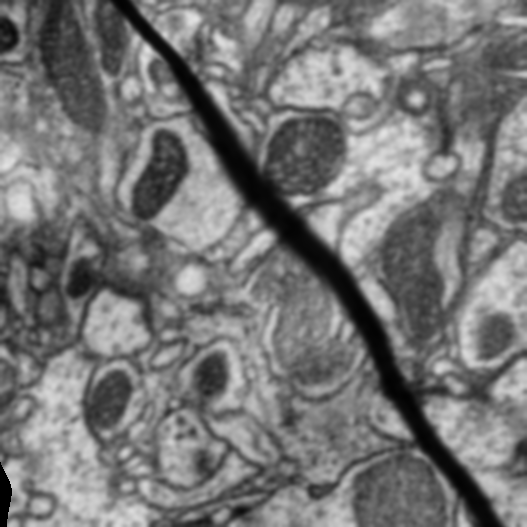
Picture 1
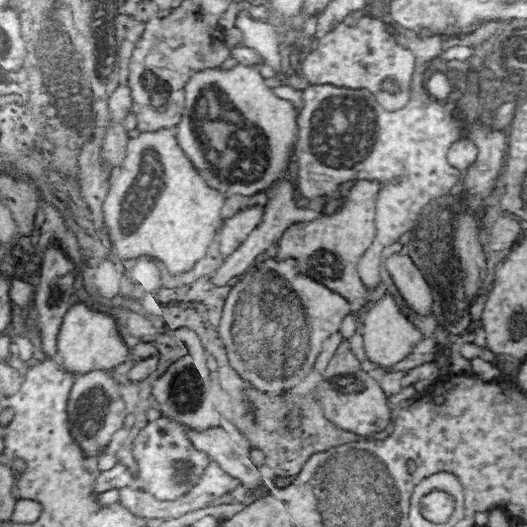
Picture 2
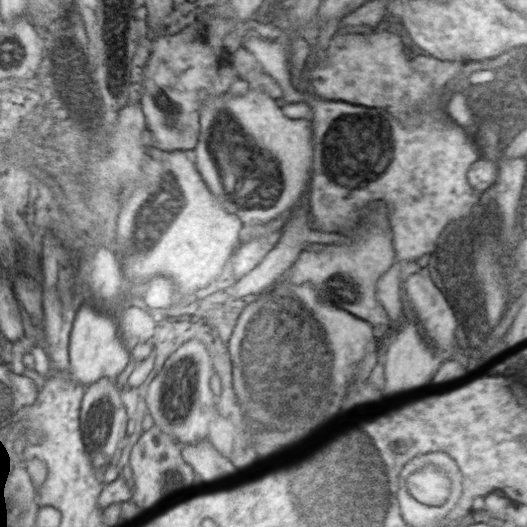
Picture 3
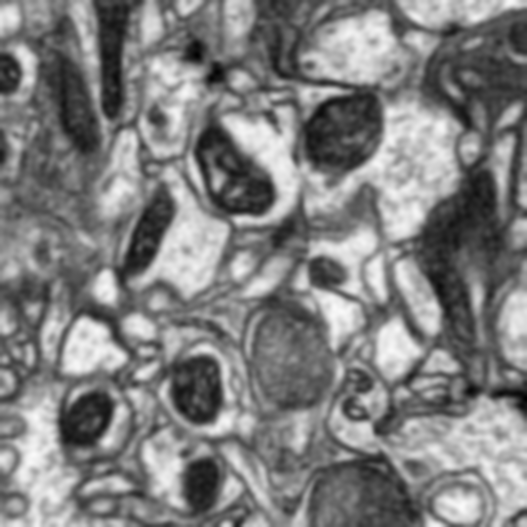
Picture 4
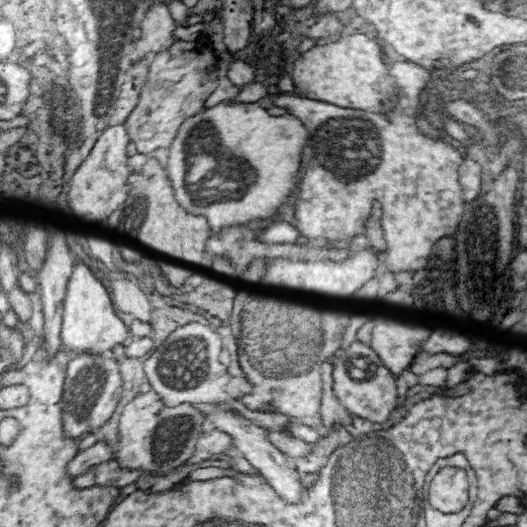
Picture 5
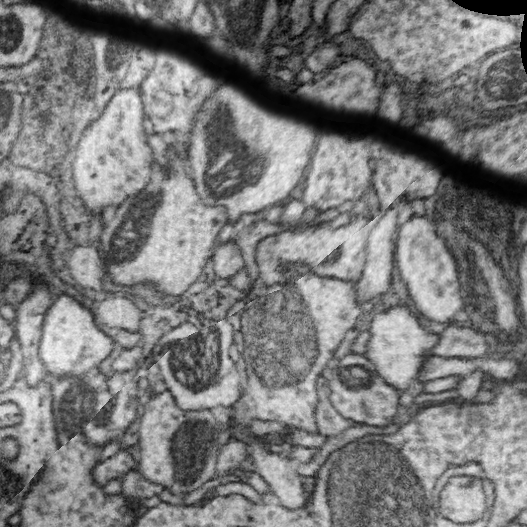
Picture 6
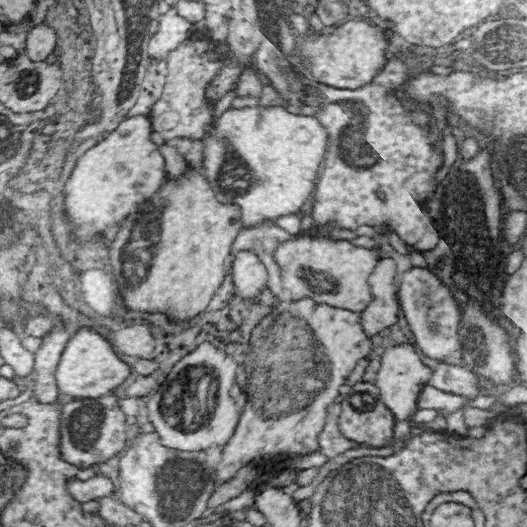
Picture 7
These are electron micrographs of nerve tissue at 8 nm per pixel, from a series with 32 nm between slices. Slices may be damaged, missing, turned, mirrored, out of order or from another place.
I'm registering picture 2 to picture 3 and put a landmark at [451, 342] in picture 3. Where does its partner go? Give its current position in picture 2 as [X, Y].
[429, 319]

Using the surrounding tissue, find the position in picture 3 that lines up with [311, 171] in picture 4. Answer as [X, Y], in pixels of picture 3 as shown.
[328, 184]

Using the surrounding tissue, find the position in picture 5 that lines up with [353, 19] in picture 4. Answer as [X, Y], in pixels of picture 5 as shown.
[341, 45]

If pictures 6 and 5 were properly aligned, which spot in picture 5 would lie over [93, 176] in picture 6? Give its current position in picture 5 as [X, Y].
[83, 202]

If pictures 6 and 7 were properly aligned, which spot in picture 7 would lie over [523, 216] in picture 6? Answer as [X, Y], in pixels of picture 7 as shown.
[505, 252]

